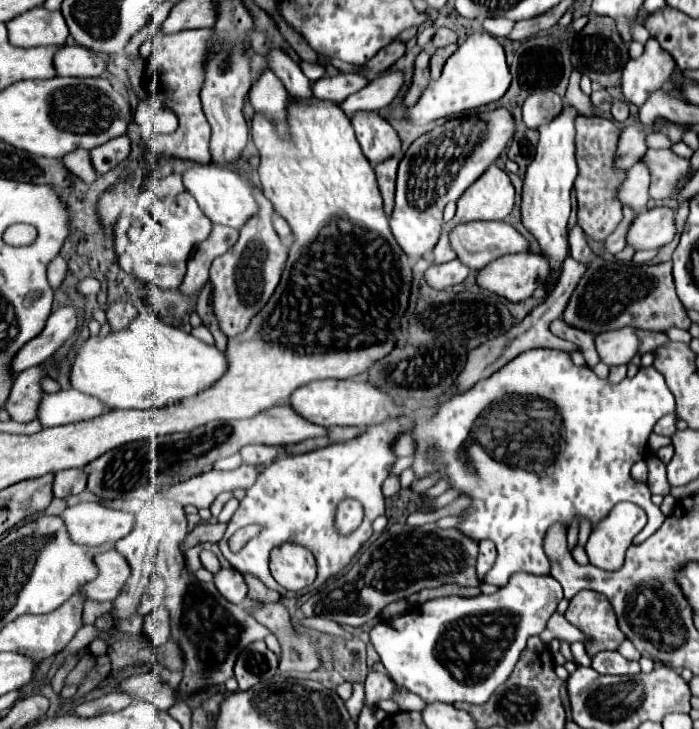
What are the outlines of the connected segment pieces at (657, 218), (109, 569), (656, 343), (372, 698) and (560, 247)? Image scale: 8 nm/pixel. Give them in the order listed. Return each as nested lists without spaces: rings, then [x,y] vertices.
[[[653,207],[643,211],[629,227],[627,243],[637,251],[665,247],[677,235],[675,215],[677,213],[671,207]]]
[[[107,551],[99,555],[95,563],[99,567],[99,575],[91,583],[87,583],[81,593],[85,593],[87,599],[95,601],[115,601],[115,597],[125,589],[125,583],[131,577],[127,559],[117,551]]]
[[[639,331],[639,333],[643,339],[643,347],[639,349],[639,355],[647,353],[647,351],[655,351],[663,343],[669,343],[669,337],[665,333],[653,333],[653,331]]]
[[[371,671],[367,675],[367,681],[365,681],[365,701],[363,701],[363,705],[373,707],[381,699],[391,699],[393,693],[395,693],[395,683],[389,679],[389,675]]]
[[[565,105],[563,111],[549,121],[547,125],[539,127],[539,143],[537,143],[537,153],[533,157],[533,161],[527,165],[527,173],[525,173],[525,181],[523,181],[523,203],[521,203],[521,219],[523,225],[533,233],[533,237],[539,241],[545,257],[551,259],[551,263],[555,263],[555,275],[551,279],[557,277],[557,271],[561,267],[561,263],[565,261],[567,253],[569,253],[569,243],[567,243],[567,219],[569,219],[569,211],[571,211],[571,189],[573,189],[573,181],[577,177],[577,161],[575,161],[575,119],[577,119],[577,109],[571,105]]]

